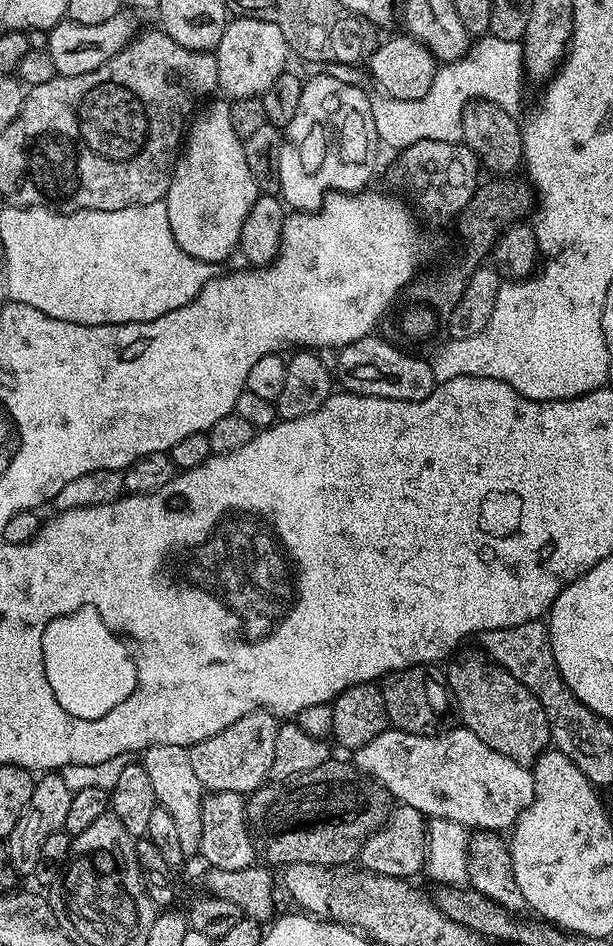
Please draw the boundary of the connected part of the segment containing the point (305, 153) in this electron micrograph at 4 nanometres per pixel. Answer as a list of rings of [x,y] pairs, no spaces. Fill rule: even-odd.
[[[312,76],[304,80],[302,98],[298,101],[298,111],[282,130],[278,174],[283,203],[297,212],[318,212],[324,198],[330,192],[362,192],[369,187],[372,167],[376,164],[378,141],[371,112],[356,112],[356,88],[343,84],[336,76]]]

